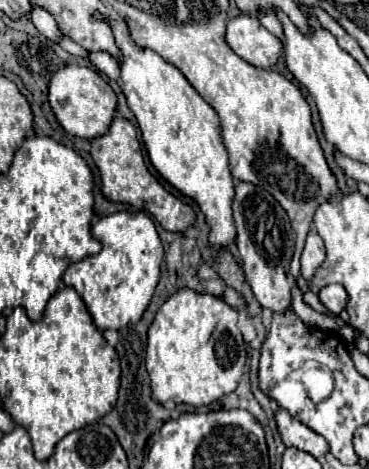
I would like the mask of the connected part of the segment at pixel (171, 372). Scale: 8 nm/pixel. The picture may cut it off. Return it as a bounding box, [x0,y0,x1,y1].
[147,288,247,406]

